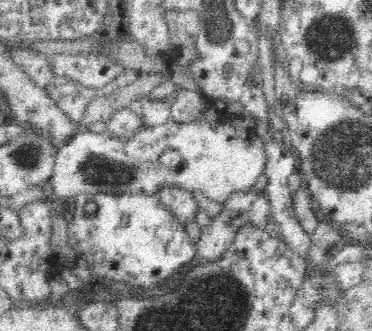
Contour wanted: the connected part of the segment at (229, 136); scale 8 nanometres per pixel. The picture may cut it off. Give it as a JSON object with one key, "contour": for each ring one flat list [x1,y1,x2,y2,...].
{"contour":[[223,117,217,121,206,120,203,118,202,120,188,124,178,124,170,121,164,126,157,124,154,125,154,127,146,128,145,125,140,125,138,128,138,131,136,131,136,133,130,137,130,141,128,141,128,143,130,143,128,163,130,163,130,165,134,163,134,167,132,167,132,169,134,169,134,173,136,173,134,181,130,181,130,185,132,185,132,183,136,183,136,181,144,181,144,183,142,183,142,185,144,185,144,187,142,187,142,193,148,197,156,197,156,195,159,196,164,189,181,189,182,191,190,194,199,193,203,195,205,199,215,201,215,203,218,203,221,206,226,203,232,195,238,194,238,191,247,191,248,187,250,187,250,190,253,190,259,181,264,181,262,178,262,171,265,171,266,160,264,150,260,149,260,145,262,145,260,138,258,138,251,130,248,131,246,129,236,128,232,125,228,118]]}

